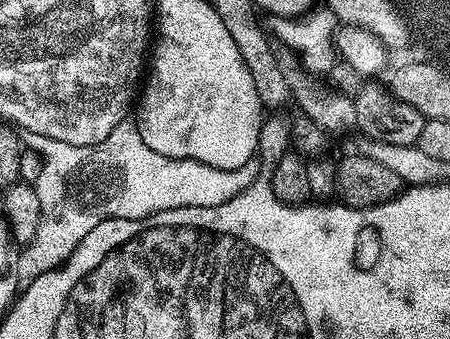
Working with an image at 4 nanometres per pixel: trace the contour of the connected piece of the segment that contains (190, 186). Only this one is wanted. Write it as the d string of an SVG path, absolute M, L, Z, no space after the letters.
M133 120L121 121L104 139L88 147L76 147L72 143L50 143L46 149L46 193L44 189L44 216L40 219L40 227L36 227L36 235L29 245L21 250L18 268L23 282L29 283L35 277L57 269L63 261L67 261L76 251L76 247L100 223L108 219L140 219L150 217L160 211L168 211L176 207L216 207L220 203L228 203L236 195L247 192L250 185L258 177L257 160L244 163L244 167L221 169L208 163L200 163L192 159L176 159L163 153L152 151L144 139L140 139L140 131Z

